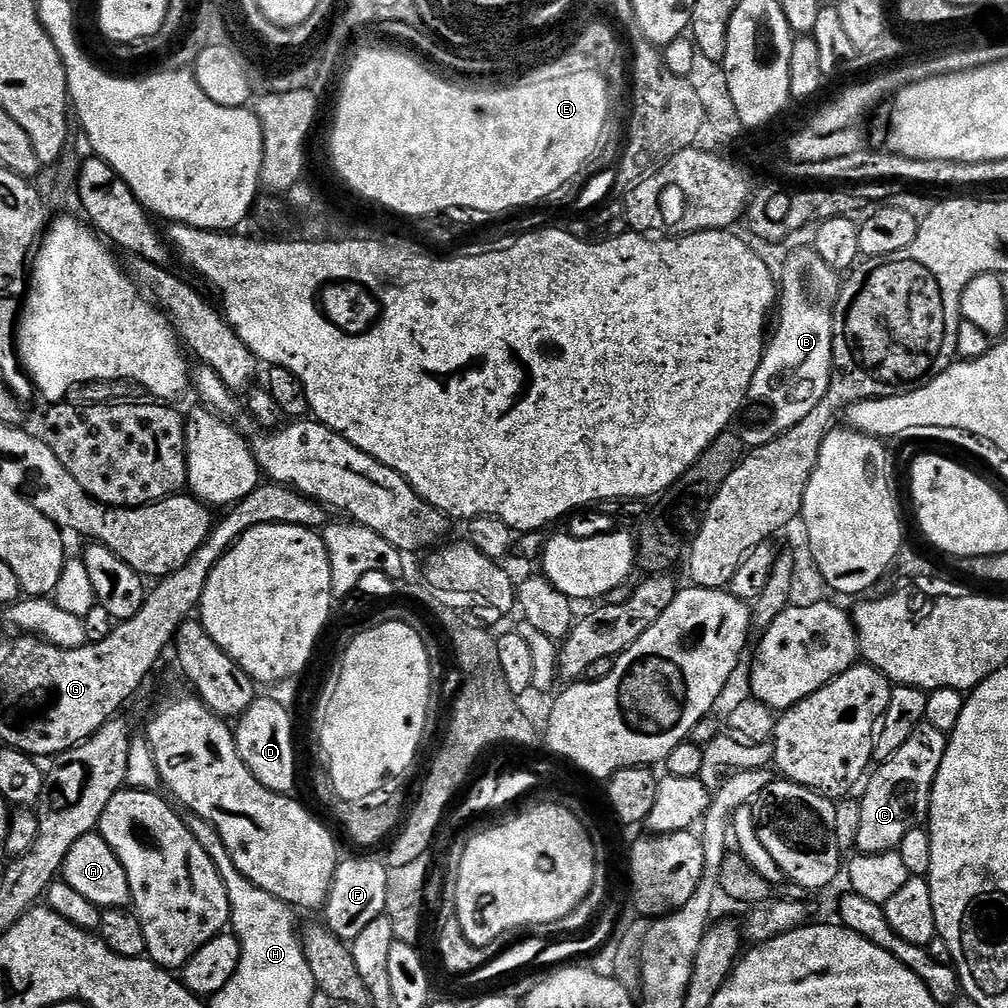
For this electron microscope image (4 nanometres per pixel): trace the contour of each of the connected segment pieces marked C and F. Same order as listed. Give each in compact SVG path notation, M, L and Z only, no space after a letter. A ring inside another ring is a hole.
M922 723L914 734L910 734L907 742L898 749L898 754L891 756L885 764L879 765L867 777L863 785L864 797L859 797L860 806L860 825L858 826L858 838L856 839L856 848L861 853L870 852L891 852L899 849L902 838L910 834L912 828L919 828L928 819L928 807L930 798L934 790L934 778L938 774L938 766L942 766L942 758L946 754L949 733L938 729L930 723Z
M352 856L349 860L341 859L337 863L332 890L322 909L322 920L339 940L351 942L358 938L358 934L362 934L363 928L374 922L374 918L387 913L388 870L383 859L371 860L368 856Z

